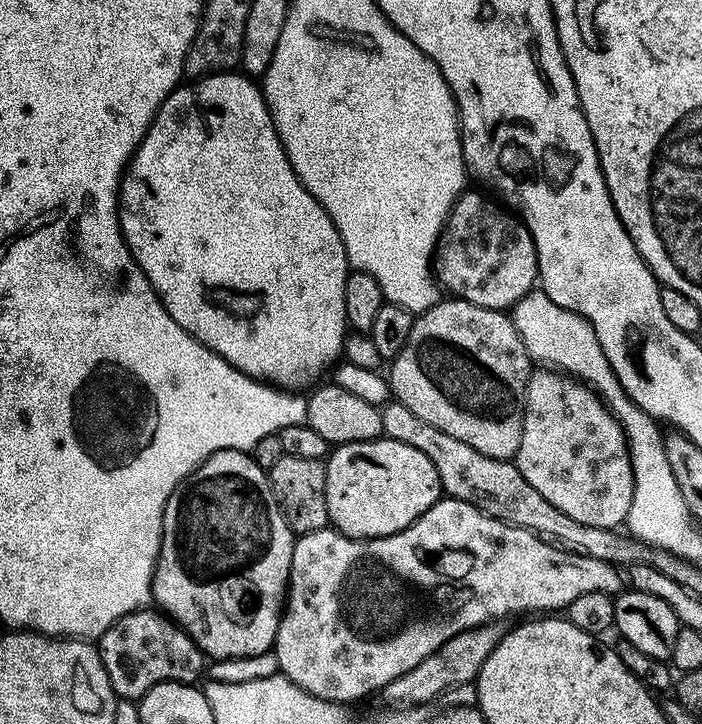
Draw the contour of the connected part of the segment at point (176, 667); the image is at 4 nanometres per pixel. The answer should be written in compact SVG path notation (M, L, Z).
M141 610L131 612L114 622L110 630L106 630L98 637L98 651L106 674L110 678L112 691L121 700L139 701L141 696L151 690L154 686L165 684L168 680L174 680L178 684L197 683L199 676L203 677L206 672L206 657L204 651L188 637L187 632L160 610Z

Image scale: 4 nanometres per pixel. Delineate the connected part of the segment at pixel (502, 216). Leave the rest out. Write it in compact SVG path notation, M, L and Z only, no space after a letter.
M465 190L456 199L436 243L432 275L437 285L457 300L508 310L537 283L536 247L523 219L488 196Z

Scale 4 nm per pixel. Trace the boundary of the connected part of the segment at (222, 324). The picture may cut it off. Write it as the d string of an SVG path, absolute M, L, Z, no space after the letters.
M233 70L202 76L195 82L181 83L168 95L154 122L149 126L148 133L144 135L144 141L124 170L118 193L120 229L134 262L140 267L142 274L146 274L150 286L164 303L164 309L170 314L170 318L174 318L174 322L178 322L178 326L182 326L182 330L189 332L199 344L217 352L239 372L245 372L254 380L267 382L272 386L281 384L284 387L281 389L292 390L288 388L300 388L303 384L311 385L319 381L319 376L341 359L348 328L344 291L350 265L334 222L302 186L298 174L294 174L286 158L286 150L276 133L265 93L261 85L259 88L256 84L259 83L255 79Z

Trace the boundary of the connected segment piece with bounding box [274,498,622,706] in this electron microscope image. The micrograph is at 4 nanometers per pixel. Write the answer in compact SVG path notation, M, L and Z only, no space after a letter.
M451 498L437 500L410 527L404 528L401 532L389 536L375 536L372 540L355 540L331 527L317 532L305 532L292 546L292 569L288 575L286 603L274 645L276 667L287 680L294 682L302 690L323 700L333 700L336 704L348 706L351 705L351 700L360 700L371 692L379 693L390 682L394 682L394 678L406 674L406 670L414 670L414 666L418 666L422 658L434 654L434 650L438 650L442 642L454 638L454 634L462 634L471 628L481 628L484 624L503 621L505 619L503 616L512 616L515 612L544 614L547 613L544 612L547 608L564 610L570 602L574 602L574 598L578 598L578 594L590 594L590 590L616 594L622 588L620 580L622 584L622 572L617 565L565 550L541 538L537 533L529 532L526 528L518 528L514 524L505 524L503 520L495 520L492 516L479 512L474 506Z

